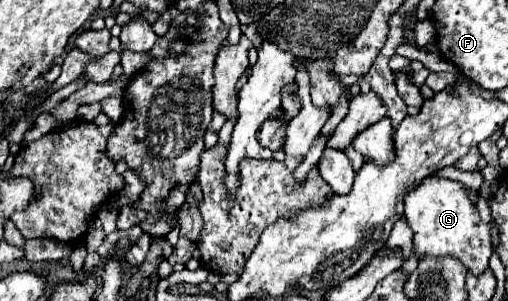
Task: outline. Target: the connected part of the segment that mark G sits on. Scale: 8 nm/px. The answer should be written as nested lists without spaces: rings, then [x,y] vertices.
[[[430,176],[424,178],[416,190],[406,194],[406,212],[404,218],[414,230],[414,246],[418,256],[454,256],[458,258],[474,276],[482,274],[488,268],[488,258],[492,256],[492,238],[490,226],[482,222],[476,204],[468,198],[464,184]]]

